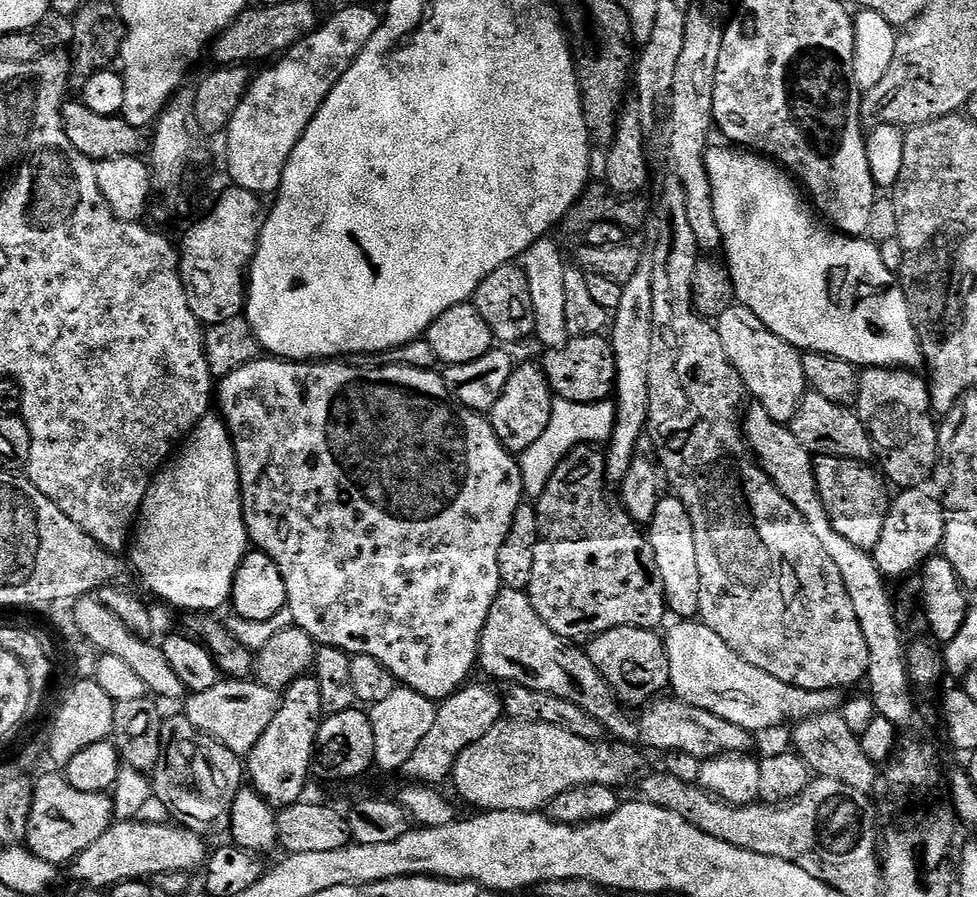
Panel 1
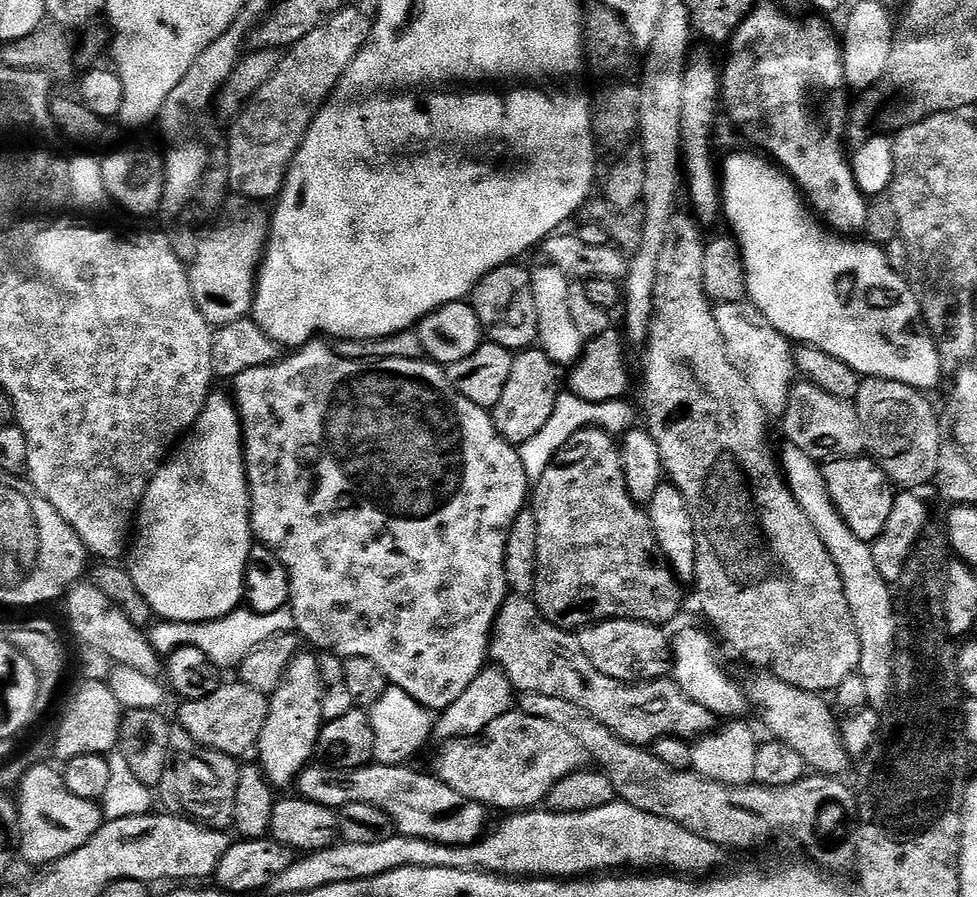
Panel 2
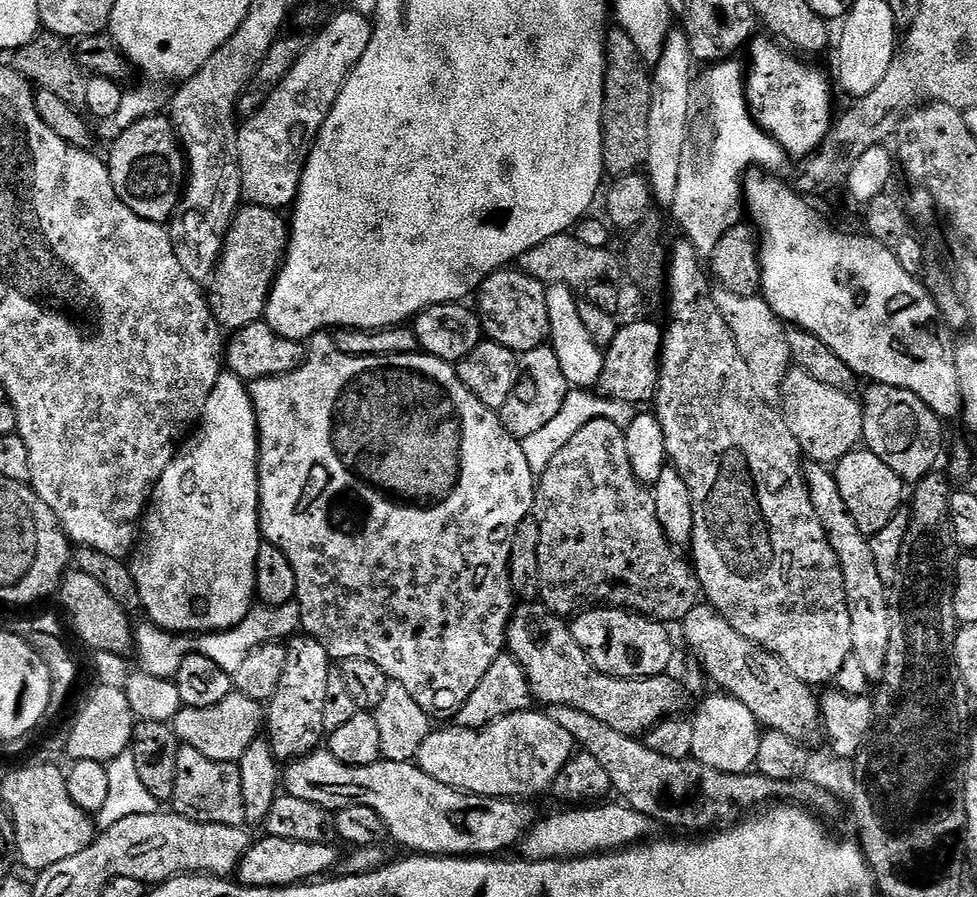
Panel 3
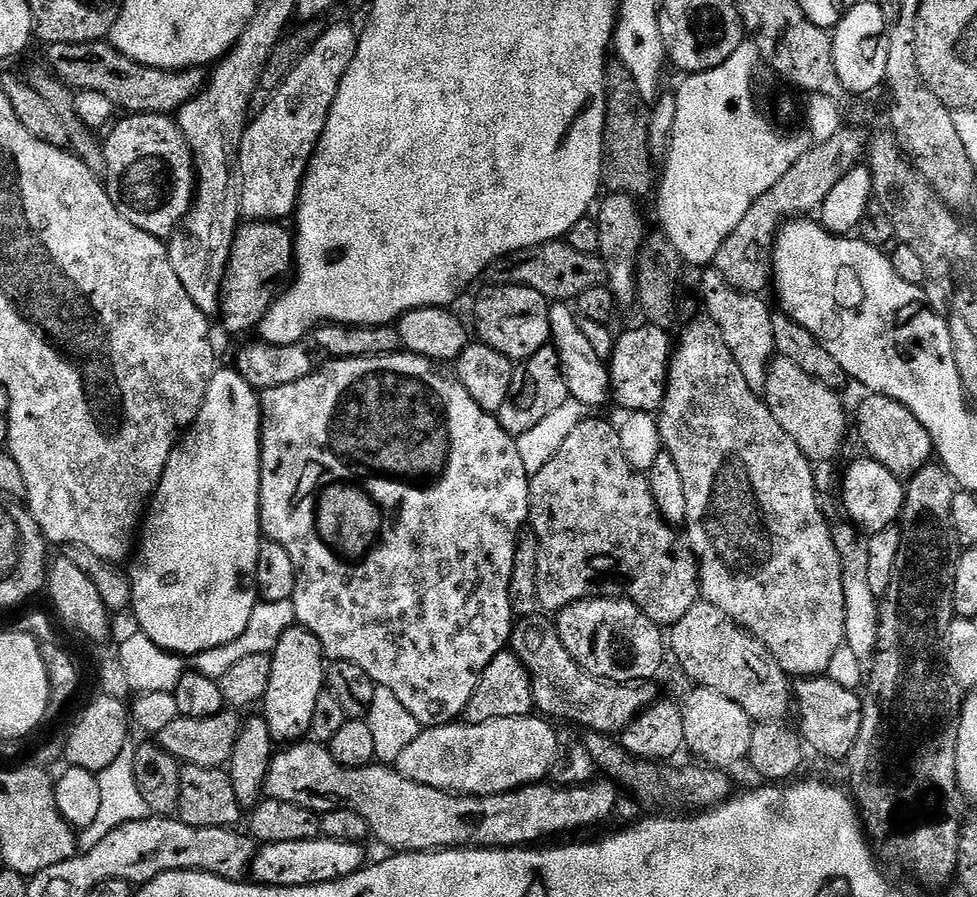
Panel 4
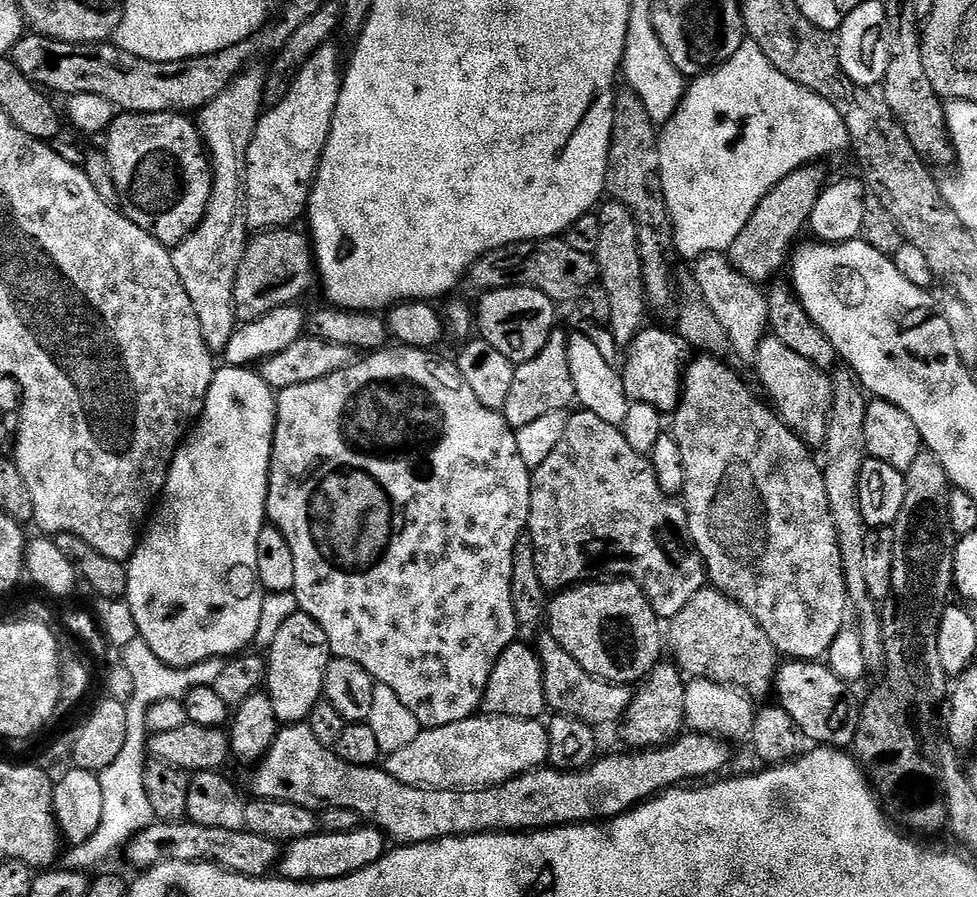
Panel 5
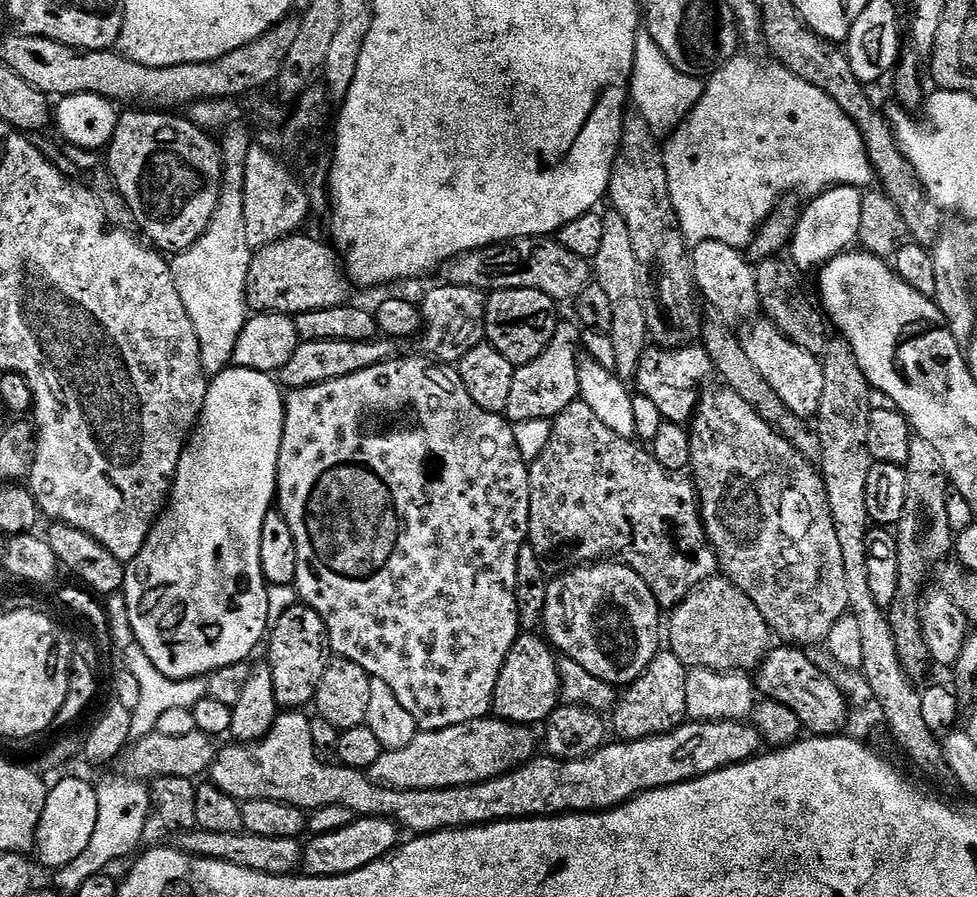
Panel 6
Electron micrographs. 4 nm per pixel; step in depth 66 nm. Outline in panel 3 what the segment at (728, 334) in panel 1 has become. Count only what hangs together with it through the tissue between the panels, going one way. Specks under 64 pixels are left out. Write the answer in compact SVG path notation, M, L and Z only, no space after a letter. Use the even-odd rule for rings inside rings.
M720 290L715 293L714 299L718 314L722 314L722 322L730 330L742 362L746 362L746 370L750 370L756 395L769 402L775 401L792 364L785 325L780 317L774 314L772 307L764 301L763 295L739 296Z

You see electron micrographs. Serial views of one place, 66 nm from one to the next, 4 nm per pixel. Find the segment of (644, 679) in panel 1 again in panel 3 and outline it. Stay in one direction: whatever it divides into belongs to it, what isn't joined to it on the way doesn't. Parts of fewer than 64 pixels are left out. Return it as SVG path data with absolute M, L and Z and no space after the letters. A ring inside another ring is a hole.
M601 606L579 613L571 621L574 642L588 655L589 665L597 672L617 676L619 680L641 680L662 676L672 664L672 636L659 620L649 620L622 608Z

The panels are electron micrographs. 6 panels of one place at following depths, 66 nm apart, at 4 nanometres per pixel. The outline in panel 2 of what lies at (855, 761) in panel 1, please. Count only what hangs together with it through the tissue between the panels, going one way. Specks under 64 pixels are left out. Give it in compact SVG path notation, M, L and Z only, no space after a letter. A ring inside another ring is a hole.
M757 671L748 681L743 681L742 687L748 695L751 707L760 711L766 727L772 731L775 739L790 746L808 763L813 773L821 776L843 777L848 768L850 757L844 749L840 737L840 724L832 713L833 705L827 704L823 695L807 692L801 688L790 686L779 680L772 672Z

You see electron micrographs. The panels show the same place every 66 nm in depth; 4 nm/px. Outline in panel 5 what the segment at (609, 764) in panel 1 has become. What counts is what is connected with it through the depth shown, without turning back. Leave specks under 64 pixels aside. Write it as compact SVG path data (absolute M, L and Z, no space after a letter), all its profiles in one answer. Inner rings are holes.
M477 714L462 722L454 722L450 726L421 730L418 738L410 742L410 746L402 746L402 750L387 753L382 767L391 776L396 776L398 782L406 782L406 786L441 788L442 790L493 788L502 782L510 782L510 778L518 778L522 774L532 772L535 768L545 767L548 764L549 750L548 729L540 720Z

